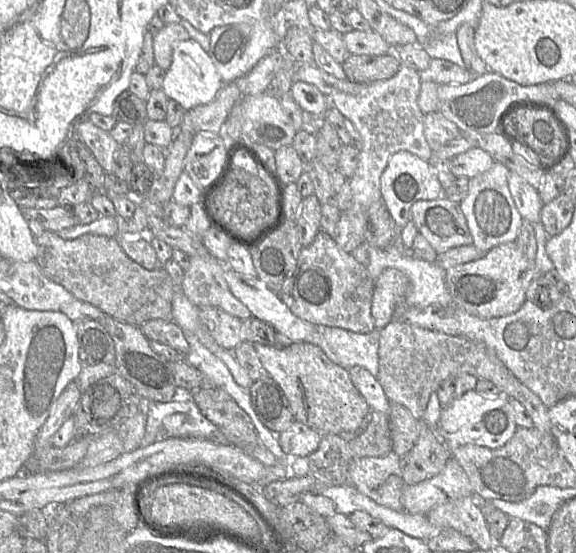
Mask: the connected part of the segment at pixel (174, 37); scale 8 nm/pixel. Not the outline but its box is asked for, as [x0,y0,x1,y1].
[153,23,191,71]

